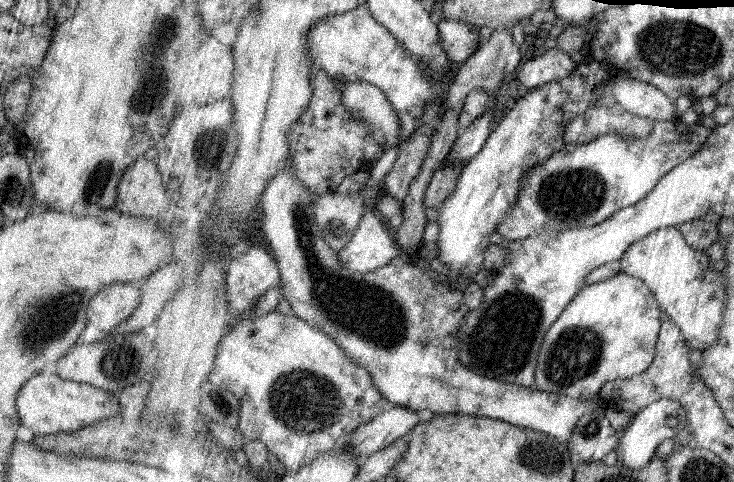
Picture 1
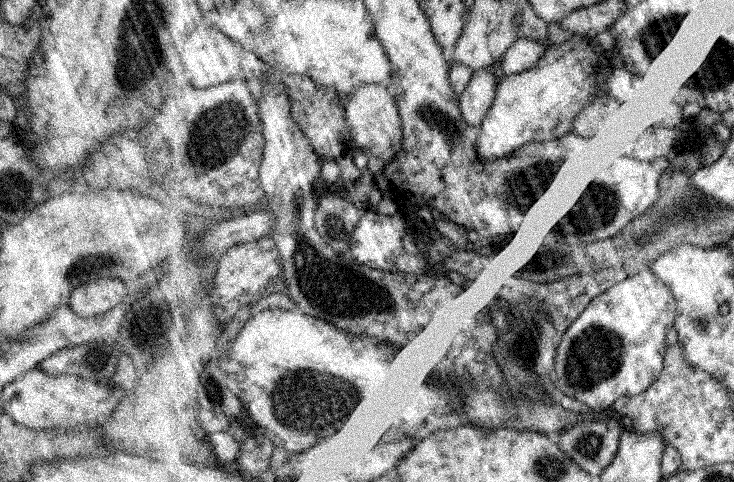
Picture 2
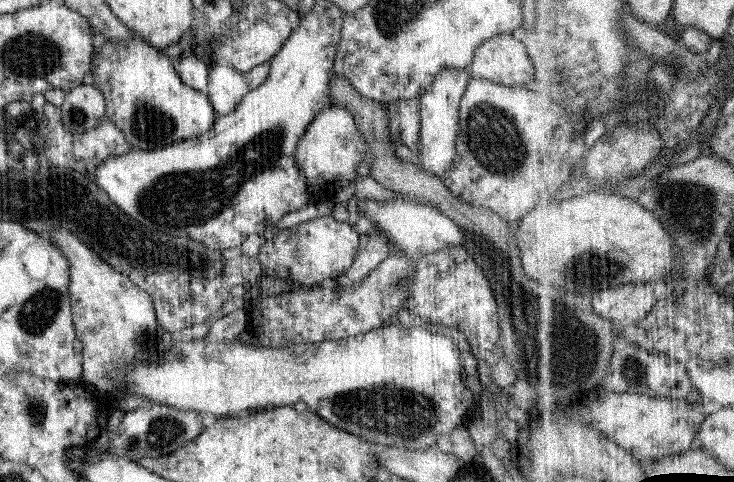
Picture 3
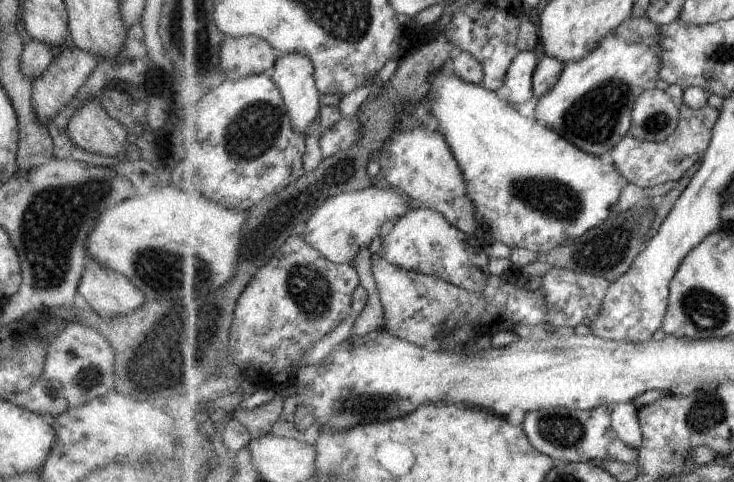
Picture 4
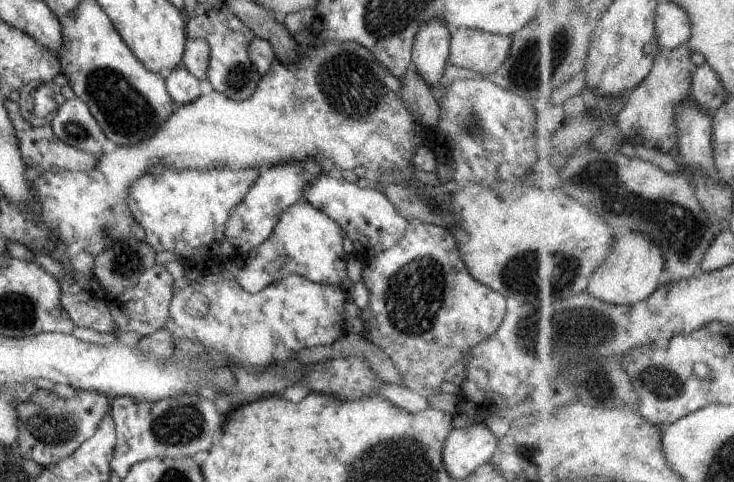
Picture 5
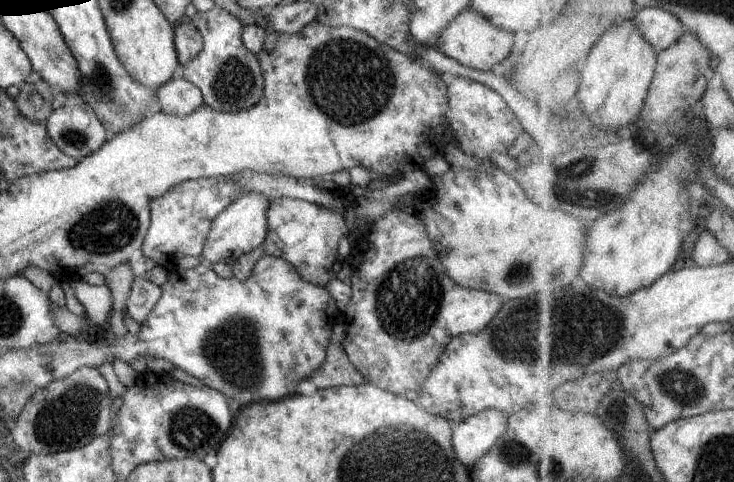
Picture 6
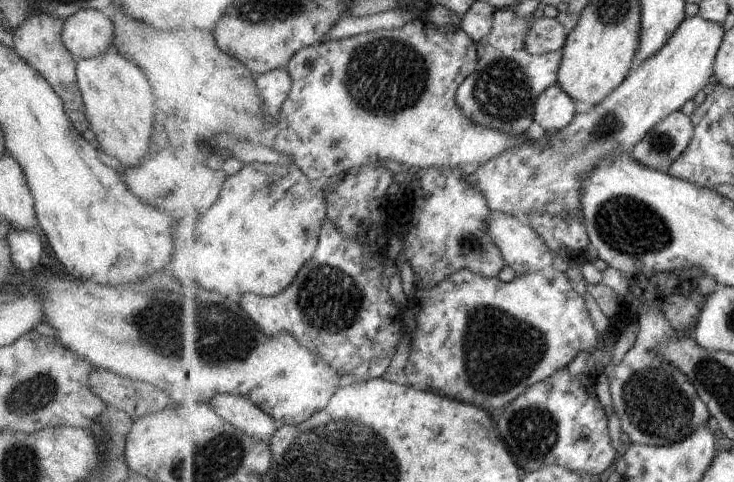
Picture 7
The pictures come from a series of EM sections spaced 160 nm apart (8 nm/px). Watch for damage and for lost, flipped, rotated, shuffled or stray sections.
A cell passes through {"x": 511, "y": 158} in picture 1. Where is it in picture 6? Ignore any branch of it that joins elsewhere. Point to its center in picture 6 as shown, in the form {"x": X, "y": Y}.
{"x": 105, "y": 88}

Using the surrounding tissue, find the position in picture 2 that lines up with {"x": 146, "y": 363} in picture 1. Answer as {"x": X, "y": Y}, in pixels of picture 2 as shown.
{"x": 133, "y": 352}

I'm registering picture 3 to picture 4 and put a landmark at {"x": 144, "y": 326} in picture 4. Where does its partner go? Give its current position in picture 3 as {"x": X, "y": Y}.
{"x": 589, "y": 326}

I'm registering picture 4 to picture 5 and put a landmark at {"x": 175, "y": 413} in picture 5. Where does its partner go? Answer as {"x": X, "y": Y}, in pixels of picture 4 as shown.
{"x": 558, "y": 413}

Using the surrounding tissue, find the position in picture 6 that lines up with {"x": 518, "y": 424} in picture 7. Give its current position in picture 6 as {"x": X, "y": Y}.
{"x": 215, "y": 424}

